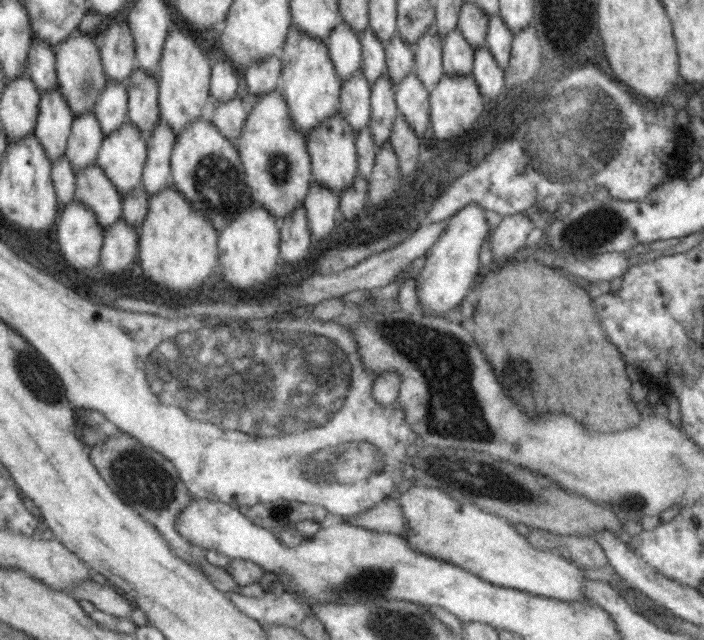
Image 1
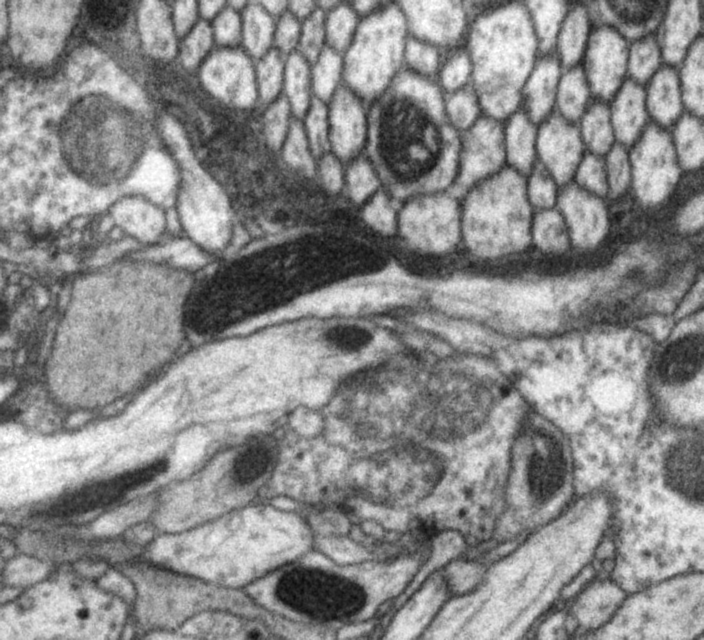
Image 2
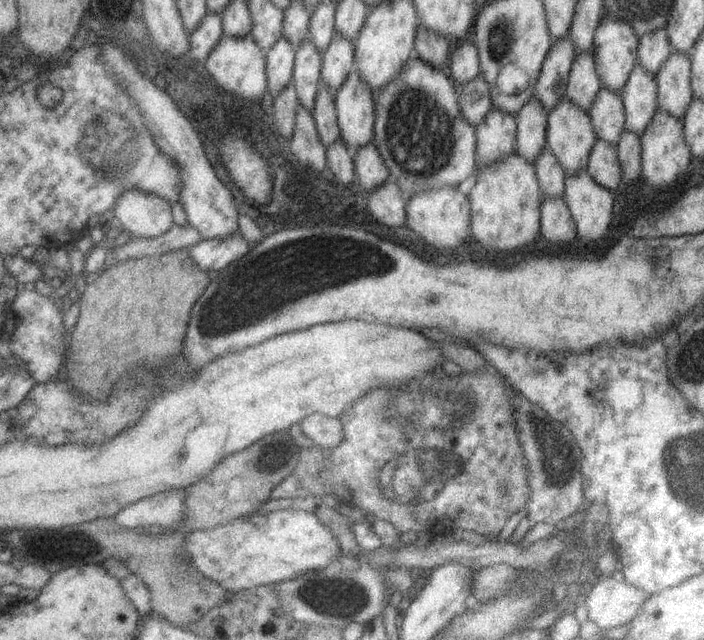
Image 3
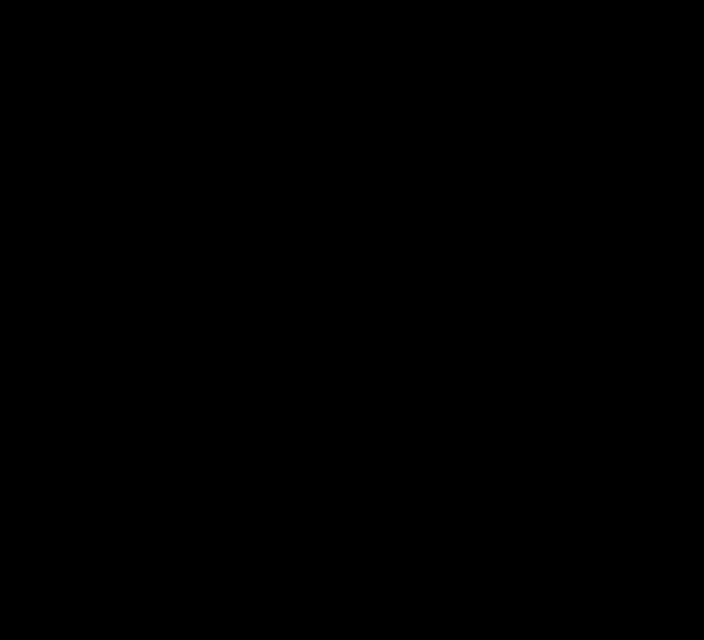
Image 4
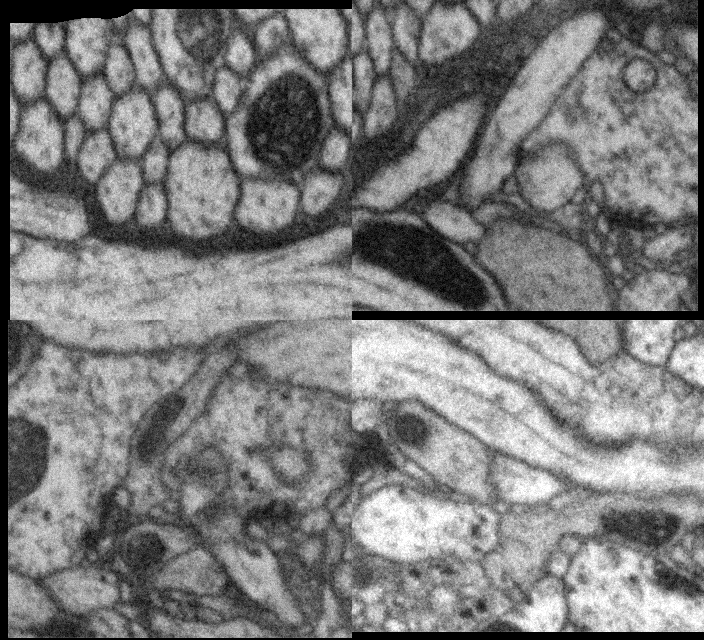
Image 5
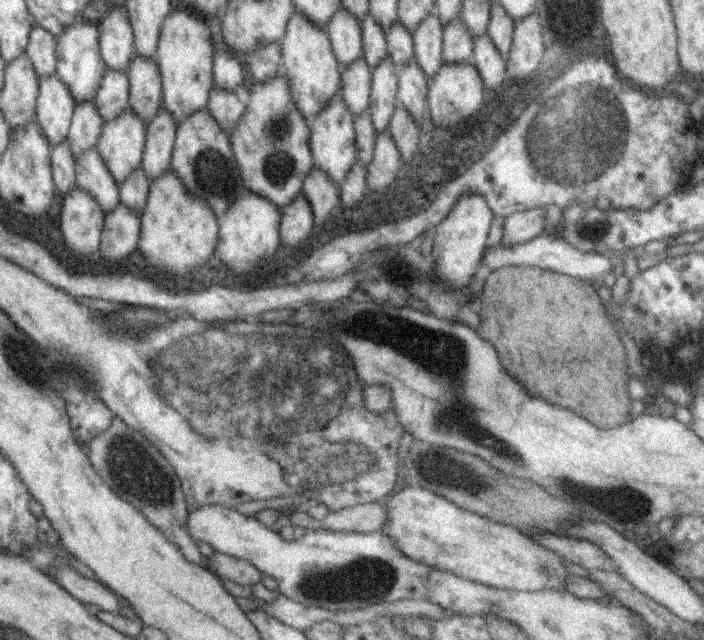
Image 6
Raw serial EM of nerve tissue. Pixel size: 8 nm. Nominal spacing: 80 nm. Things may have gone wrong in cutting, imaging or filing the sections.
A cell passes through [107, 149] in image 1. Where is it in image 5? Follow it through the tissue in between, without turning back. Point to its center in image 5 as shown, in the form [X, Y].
[132, 123]

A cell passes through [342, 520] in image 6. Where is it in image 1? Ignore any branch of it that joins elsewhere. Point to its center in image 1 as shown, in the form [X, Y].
[386, 518]

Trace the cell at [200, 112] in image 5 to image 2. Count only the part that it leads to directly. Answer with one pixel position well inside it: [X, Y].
[482, 144]

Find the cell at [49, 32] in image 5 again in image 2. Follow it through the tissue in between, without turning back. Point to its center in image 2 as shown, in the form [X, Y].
[645, 57]

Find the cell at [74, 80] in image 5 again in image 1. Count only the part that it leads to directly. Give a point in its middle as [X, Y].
[54, 120]

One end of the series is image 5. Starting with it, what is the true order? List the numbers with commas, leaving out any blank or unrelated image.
5, 3, 2, 6, 1

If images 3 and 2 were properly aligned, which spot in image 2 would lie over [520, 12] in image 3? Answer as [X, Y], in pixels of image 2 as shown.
[511, 11]

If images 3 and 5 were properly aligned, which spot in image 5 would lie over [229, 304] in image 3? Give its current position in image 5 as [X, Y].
[460, 283]

